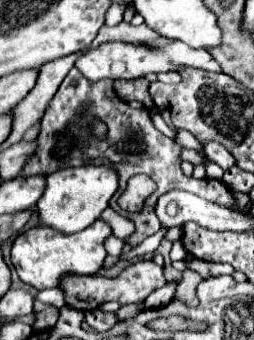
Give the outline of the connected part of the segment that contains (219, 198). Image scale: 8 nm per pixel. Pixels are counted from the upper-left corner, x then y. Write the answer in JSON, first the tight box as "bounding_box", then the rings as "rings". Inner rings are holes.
{"bounding_box":[21,67,231,247],"rings":[[[75,67],[69,71],[69,75],[63,79],[59,91],[55,93],[55,97],[51,99],[43,119],[41,119],[41,133],[37,137],[37,149],[35,153],[27,159],[21,177],[33,177],[33,175],[49,175],[53,171],[67,167],[75,167],[75,165],[85,165],[89,163],[97,163],[97,165],[111,165],[115,167],[115,171],[121,177],[119,183],[119,191],[111,197],[113,209],[117,213],[121,213],[123,217],[127,217],[129,221],[135,223],[135,231],[129,239],[125,239],[125,243],[129,247],[137,247],[145,237],[153,235],[161,225],[159,219],[155,217],[155,201],[159,199],[159,195],[171,191],[171,189],[181,189],[181,191],[197,191],[201,193],[203,199],[207,201],[215,201],[215,203],[231,203],[231,191],[223,181],[217,179],[195,179],[195,177],[185,177],[179,169],[179,151],[181,147],[177,143],[173,143],[169,137],[165,137],[163,133],[159,133],[151,119],[149,119],[149,111],[147,109],[131,109],[125,101],[121,101],[115,91],[113,91],[113,81],[111,79],[101,79],[101,81],[89,81],[85,79]],[[93,117],[99,117],[107,123],[109,127],[109,135],[107,141],[97,141],[95,137],[89,135],[89,121]],[[137,173],[147,173],[155,183],[157,183],[157,191],[145,199],[141,211],[137,213],[129,213],[123,211],[117,205],[119,195],[123,193],[127,179],[137,175]]]}

